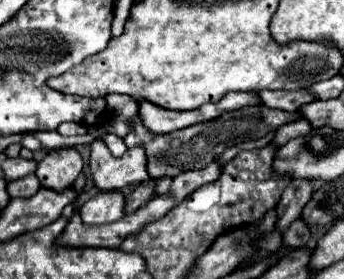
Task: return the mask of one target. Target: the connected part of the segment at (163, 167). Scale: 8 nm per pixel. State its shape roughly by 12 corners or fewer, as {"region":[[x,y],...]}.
{"region":[[253,105],[167,135],[135,125],[149,177],[205,169],[227,147],[299,119]]}

